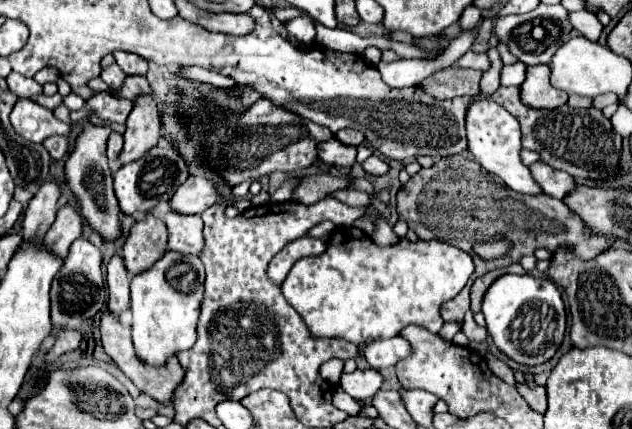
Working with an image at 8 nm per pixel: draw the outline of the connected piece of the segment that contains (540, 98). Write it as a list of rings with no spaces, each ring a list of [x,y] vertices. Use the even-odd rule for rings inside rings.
[[[545,64],[529,66],[527,78],[521,86],[521,98],[531,108],[559,108],[567,102],[567,94],[553,88],[549,82],[551,68]]]

